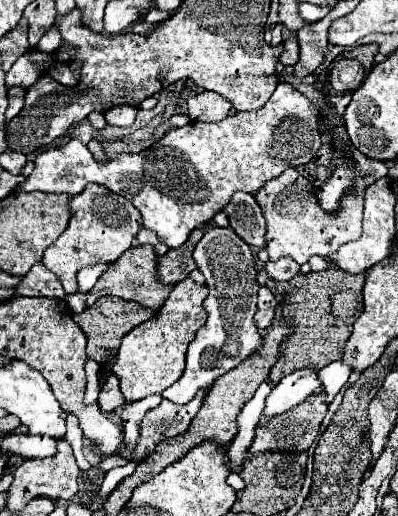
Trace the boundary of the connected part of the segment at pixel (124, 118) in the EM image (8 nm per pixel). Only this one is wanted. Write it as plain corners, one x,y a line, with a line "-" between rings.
128,105
112,107
105,114
105,120
112,126
128,127
135,120
137,109

